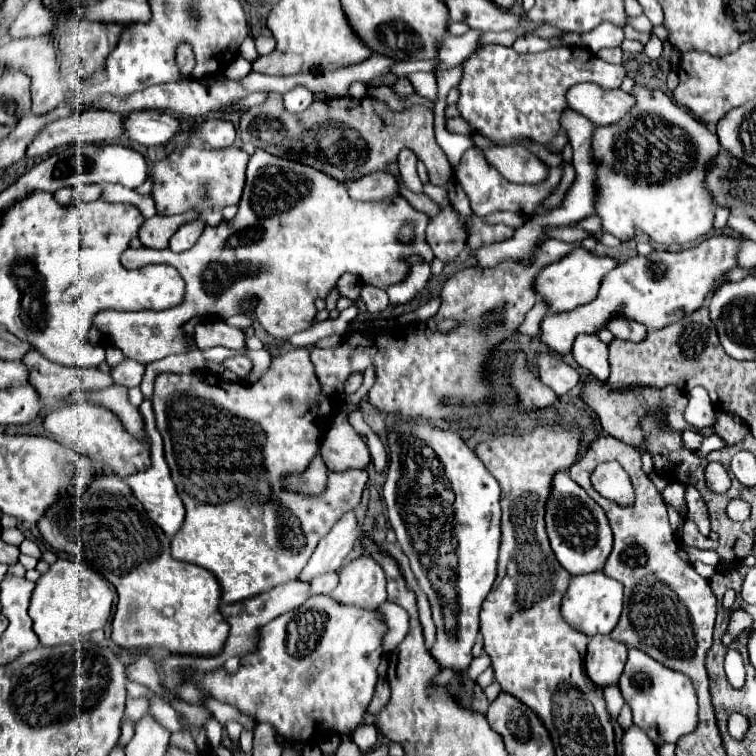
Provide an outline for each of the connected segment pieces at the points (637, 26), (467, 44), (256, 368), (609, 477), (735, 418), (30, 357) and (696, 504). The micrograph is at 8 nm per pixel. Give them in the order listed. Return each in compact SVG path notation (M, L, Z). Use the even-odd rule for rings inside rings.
M645 15L635 17L635 19L627 19L627 23L639 33L651 33L651 29L653 29L653 25L649 23L649 19L645 19Z
M467 31L465 35L461 37L451 37L447 35L443 39L443 45L441 45L441 51L439 51L439 61L441 61L441 67L439 69L449 69L449 67L455 67L457 63L461 63L463 59L467 59L475 47L477 47L477 39L479 39L481 31Z
M245 348L245 355L252 361L252 371L243 379L243 383L255 384L257 383L262 375L268 370L272 357L270 353L265 350L250 350Z
M615 461L601 463L591 475L591 483L603 497L611 501L617 501L621 505L633 503L633 489L631 489L629 475Z
M716 409L716 417L717 421L711 427L711 431L719 433L727 441L727 445L735 445L749 435L749 427L739 415L731 415L727 411Z
M31 349L21 361L25 367L29 367L29 383L33 389L37 389L37 395L47 401L61 401L69 393L105 389L113 383L113 379L99 369L51 363L35 349Z
M687 487L687 493L685 493L685 499L687 499L687 507L689 507L689 513L687 513L687 519L693 521L699 531L703 535L709 535L709 515L707 515L707 505L705 501L701 499L701 495L697 493L695 487Z

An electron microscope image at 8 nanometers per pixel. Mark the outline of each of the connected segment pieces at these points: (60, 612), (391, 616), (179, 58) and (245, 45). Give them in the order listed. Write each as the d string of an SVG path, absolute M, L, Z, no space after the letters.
M57 559L51 569L35 583L33 599L29 605L29 617L33 619L33 631L43 647L75 645L81 637L103 629L109 615L114 592L109 581L83 563Z
M385 601L381 607L381 617L385 619L387 623L387 631L383 635L383 653L391 653L401 641L403 637L407 635L409 631L409 613L405 609L401 609L399 605L395 603L389 603Z
M181 43L176 49L175 61L179 69L185 69L185 75L182 76L181 82L188 79L188 75L193 71L196 61L193 53L193 49L185 43Z
M247 37L247 39L241 43L241 47L239 47L239 55L245 57L247 61L255 61L255 59L259 59L259 53L257 53L257 49L253 47L253 39L251 39L251 37Z

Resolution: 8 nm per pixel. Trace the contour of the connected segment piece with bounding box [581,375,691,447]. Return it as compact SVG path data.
M587 375L587 379L583 381L583 389L581 389L581 401L599 417L601 429L607 435L613 435L615 439L619 439L619 441L623 441L627 445L633 445L633 447L643 445L643 433L639 429L639 417L647 409L657 407L657 405L665 407L667 423L673 429L679 429L679 431L691 429L691 425L683 417L688 399L685 395L679 393L679 389L673 387L673 385L667 385L663 389L655 389L655 387L631 387L631 389L611 391L611 387L607 387L607 381L599 381L595 375Z

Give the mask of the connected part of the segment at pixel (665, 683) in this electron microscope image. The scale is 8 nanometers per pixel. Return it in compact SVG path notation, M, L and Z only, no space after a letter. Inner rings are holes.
M629 649L629 659L621 673L619 689L625 697L625 703L633 711L633 723L649 733L655 745L677 743L681 735L697 727L697 697L691 679L683 673L667 669L641 649Z

